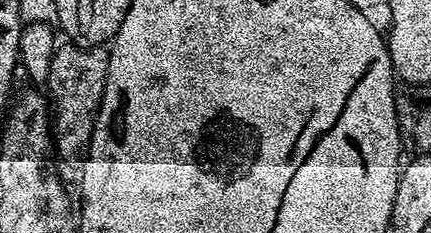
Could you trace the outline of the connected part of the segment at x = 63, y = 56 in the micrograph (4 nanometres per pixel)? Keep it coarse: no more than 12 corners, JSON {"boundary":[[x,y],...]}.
{"boundary":[[59,45],[44,85],[52,146],[89,151],[104,96],[105,45]]}

